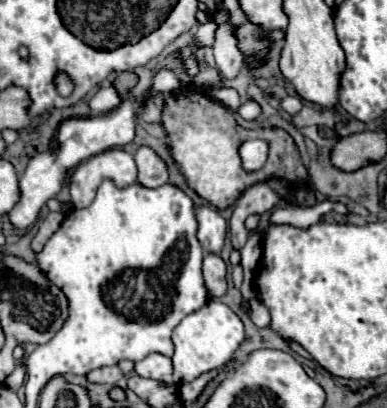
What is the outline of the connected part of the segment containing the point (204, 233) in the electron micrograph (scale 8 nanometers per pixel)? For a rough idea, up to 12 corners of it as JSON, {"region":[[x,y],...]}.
{"region":[[209,206],[197,210],[203,250],[219,254],[227,220]]}

